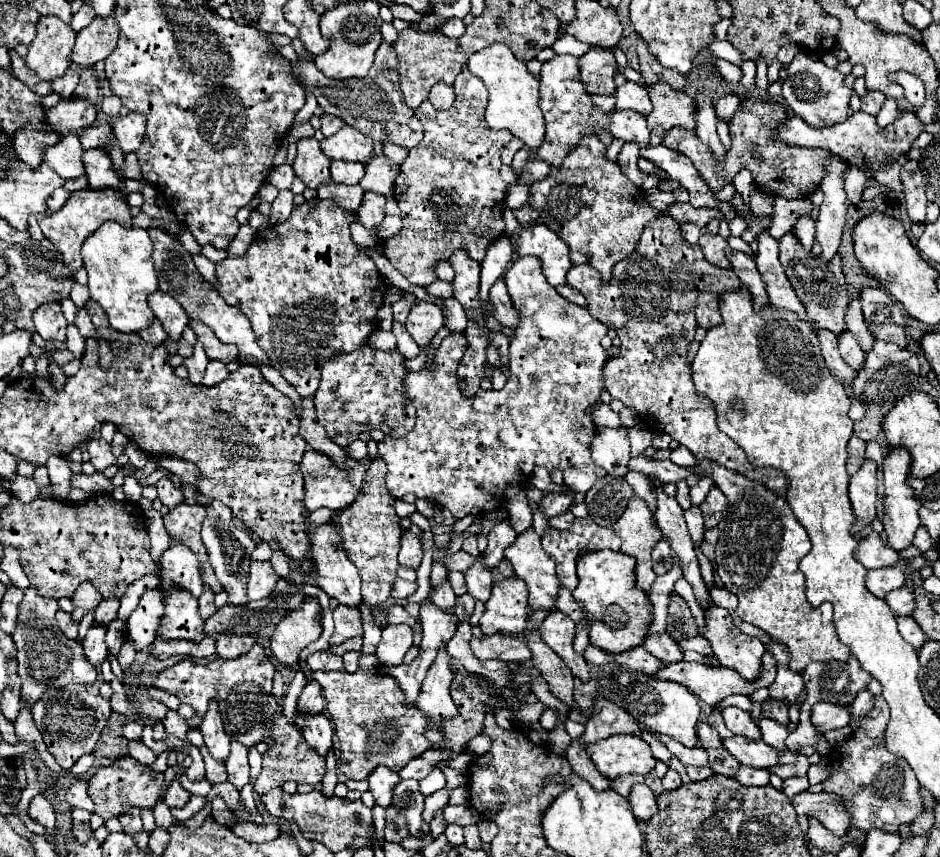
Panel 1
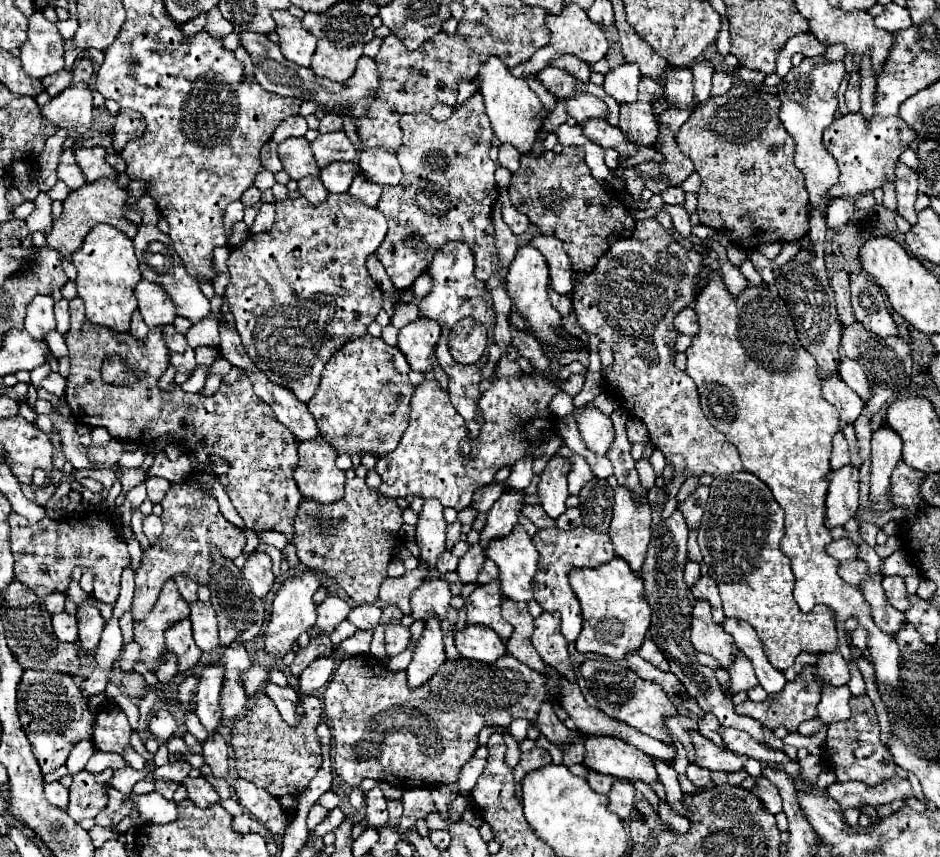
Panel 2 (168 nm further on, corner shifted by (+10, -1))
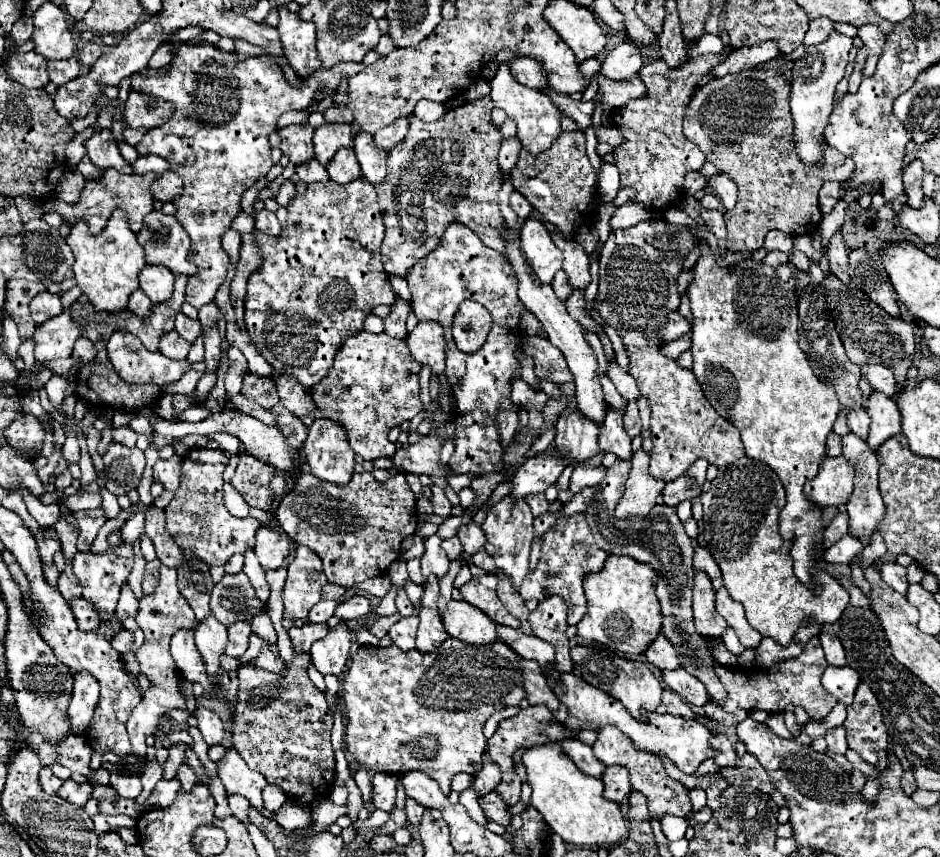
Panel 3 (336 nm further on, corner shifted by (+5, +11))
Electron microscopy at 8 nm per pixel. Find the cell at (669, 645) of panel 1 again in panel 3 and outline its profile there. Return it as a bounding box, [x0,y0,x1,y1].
[644,634,680,670]

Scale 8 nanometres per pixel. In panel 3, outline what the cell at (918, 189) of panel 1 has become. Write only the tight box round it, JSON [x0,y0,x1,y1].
[904,160,924,208]

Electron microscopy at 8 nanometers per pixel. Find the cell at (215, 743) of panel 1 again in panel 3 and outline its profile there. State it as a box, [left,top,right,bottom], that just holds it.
[196,614,228,680]

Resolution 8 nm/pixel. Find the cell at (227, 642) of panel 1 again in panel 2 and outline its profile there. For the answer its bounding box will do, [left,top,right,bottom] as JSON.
[189,602,219,652]

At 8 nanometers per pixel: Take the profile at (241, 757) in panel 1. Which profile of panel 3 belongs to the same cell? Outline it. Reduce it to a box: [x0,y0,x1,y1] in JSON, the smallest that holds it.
[194,708,226,746]

